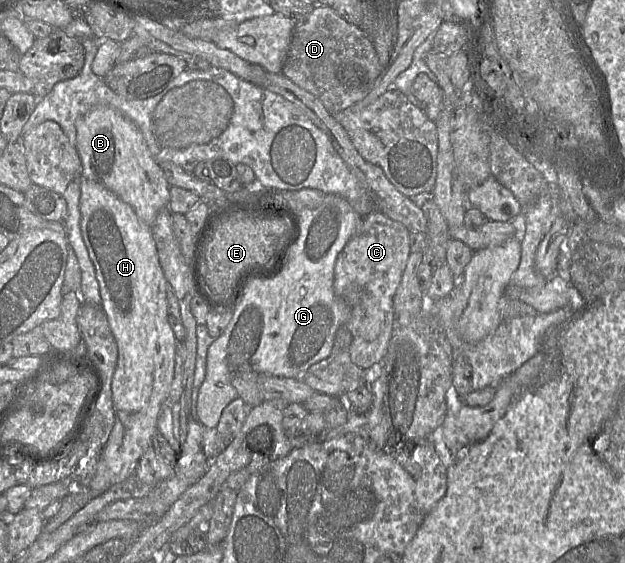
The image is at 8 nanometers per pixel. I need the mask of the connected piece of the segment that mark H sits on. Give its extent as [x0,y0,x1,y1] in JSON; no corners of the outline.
[74,177,177,494]

